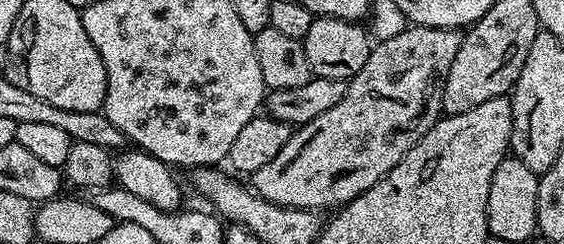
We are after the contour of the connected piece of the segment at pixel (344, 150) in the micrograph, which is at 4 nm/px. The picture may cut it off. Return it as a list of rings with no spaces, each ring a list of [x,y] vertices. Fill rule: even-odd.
[[[412,24],[398,32],[398,36],[390,36],[390,40],[377,41],[366,64],[362,64],[362,72],[347,79],[346,96],[342,96],[334,108],[322,112],[322,116],[314,116],[306,125],[293,129],[290,140],[282,144],[278,156],[251,174],[251,189],[279,206],[325,212],[344,206],[366,192],[366,188],[378,184],[378,180],[382,180],[382,176],[386,176],[390,168],[430,132],[435,122],[440,121],[444,81],[450,64],[454,64],[461,37],[460,30]]]

